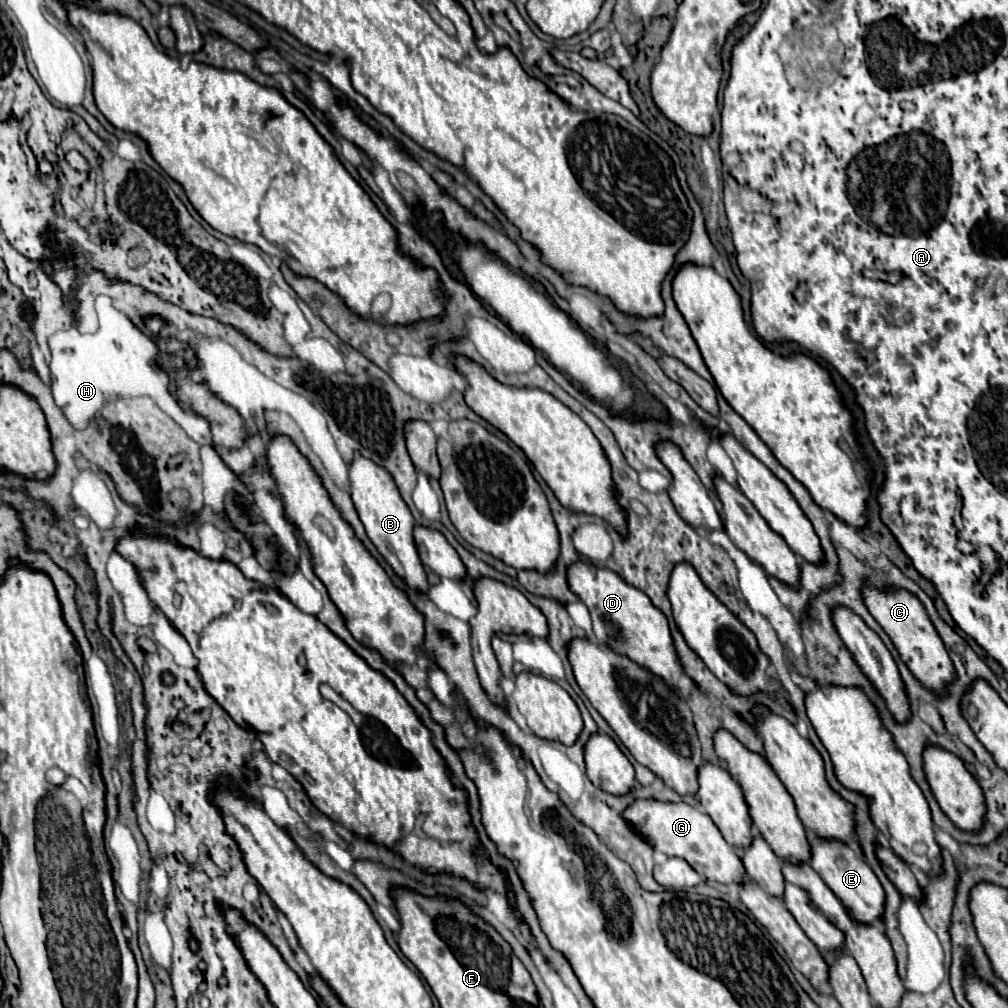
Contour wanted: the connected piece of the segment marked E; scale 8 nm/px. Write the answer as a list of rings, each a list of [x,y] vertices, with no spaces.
[[[810,836],[812,846],[812,862],[810,866],[816,870],[816,874],[826,882],[826,886],[834,892],[836,898],[840,898],[842,906],[850,912],[850,916],[860,924],[874,924],[882,920],[884,916],[884,888],[872,868],[854,854],[854,850],[848,844],[836,842],[836,840],[820,840],[816,836]]]

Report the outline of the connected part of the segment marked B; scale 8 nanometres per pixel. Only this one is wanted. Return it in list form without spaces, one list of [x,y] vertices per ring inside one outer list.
[[[354,458],[350,466],[350,480],[352,480],[352,500],[360,514],[360,520],[366,528],[368,538],[376,546],[376,550],[382,554],[382,558],[390,564],[394,574],[402,578],[402,582],[420,594],[428,592],[428,574],[426,568],[418,556],[416,544],[414,544],[414,516],[410,514],[406,502],[402,500],[392,476],[378,464],[374,464],[368,458]]]

